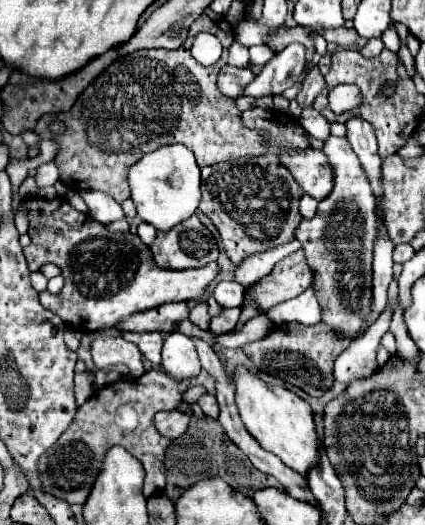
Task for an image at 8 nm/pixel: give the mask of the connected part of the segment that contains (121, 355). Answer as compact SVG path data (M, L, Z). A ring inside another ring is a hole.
M98 336L90 352L94 360L92 374L112 364L128 364L134 376L144 374L144 366L140 362L140 350L134 344L126 342L122 336Z

